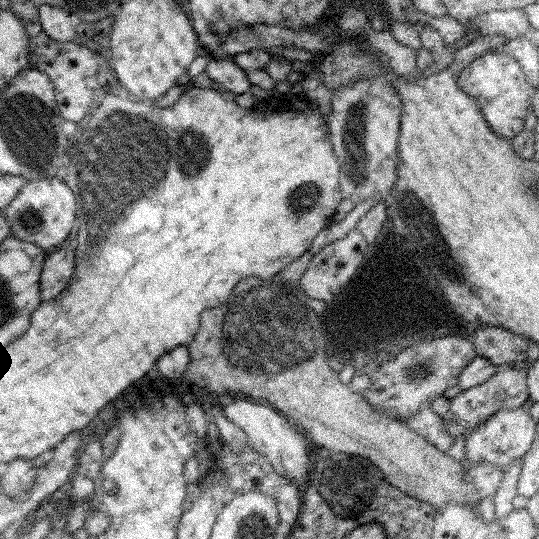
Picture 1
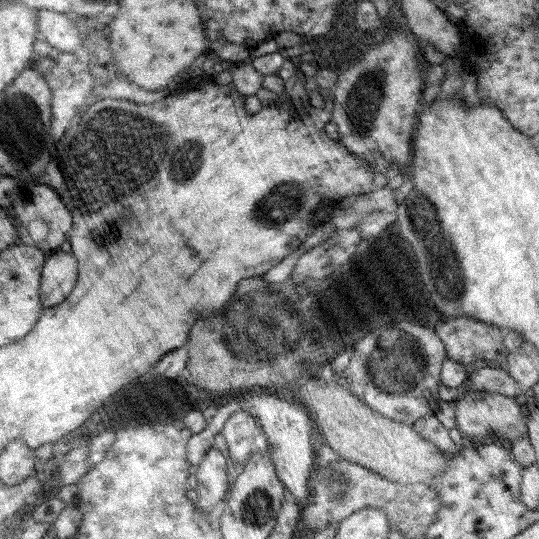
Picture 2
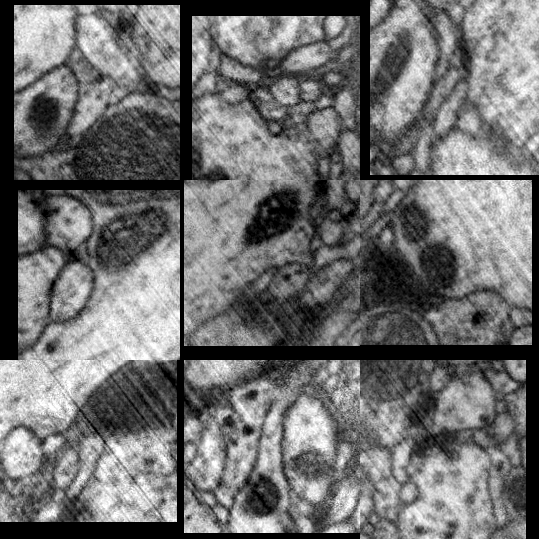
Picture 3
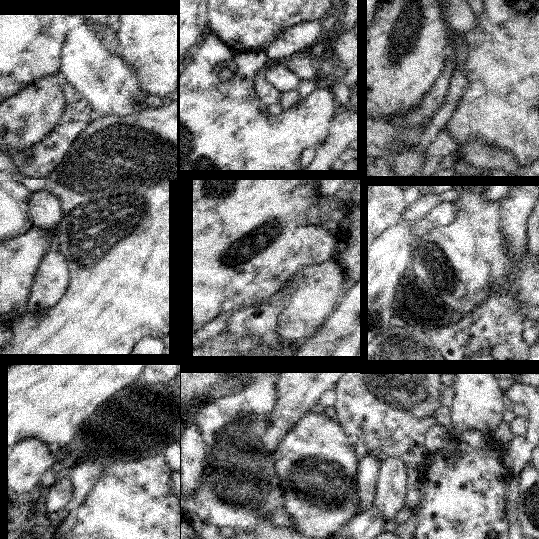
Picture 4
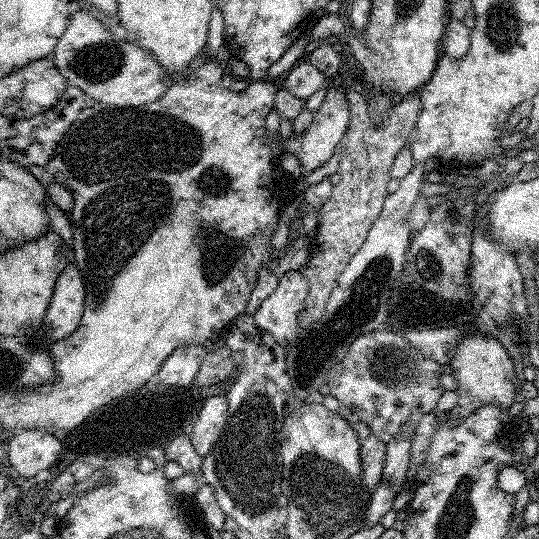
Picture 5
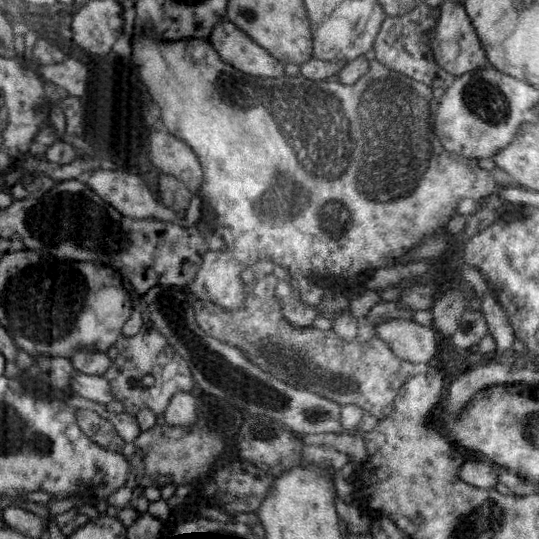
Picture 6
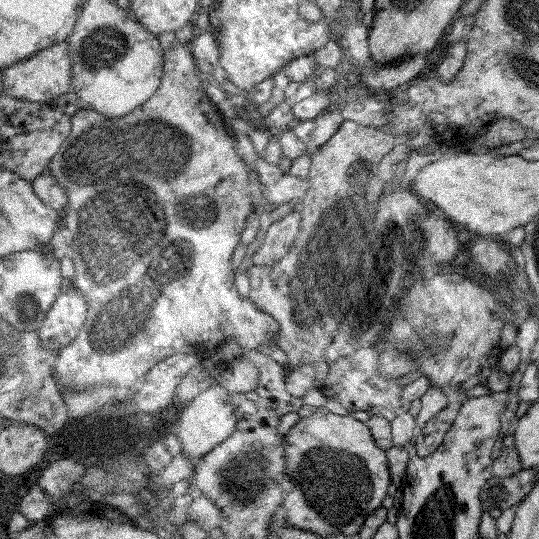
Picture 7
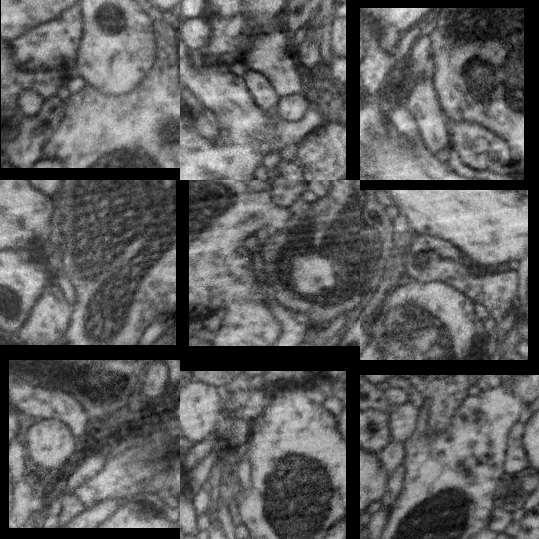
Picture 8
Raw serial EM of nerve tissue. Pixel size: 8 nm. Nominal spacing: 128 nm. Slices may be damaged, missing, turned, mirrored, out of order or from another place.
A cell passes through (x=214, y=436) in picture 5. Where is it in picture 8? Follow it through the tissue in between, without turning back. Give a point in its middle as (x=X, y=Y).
(x=195, y=413)

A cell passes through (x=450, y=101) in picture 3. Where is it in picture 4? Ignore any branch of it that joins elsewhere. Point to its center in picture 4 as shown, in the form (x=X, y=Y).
(x=443, y=145)

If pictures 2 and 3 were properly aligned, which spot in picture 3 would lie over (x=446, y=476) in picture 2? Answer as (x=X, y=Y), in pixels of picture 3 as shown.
(x=424, y=474)

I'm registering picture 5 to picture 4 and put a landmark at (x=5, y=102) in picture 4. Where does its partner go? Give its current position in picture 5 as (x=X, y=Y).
(x=0, y=88)

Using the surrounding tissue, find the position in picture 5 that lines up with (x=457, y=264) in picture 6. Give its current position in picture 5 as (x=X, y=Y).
(x=269, y=85)

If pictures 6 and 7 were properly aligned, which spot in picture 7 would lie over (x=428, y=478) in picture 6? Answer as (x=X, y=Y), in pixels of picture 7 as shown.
(x=459, y=89)

